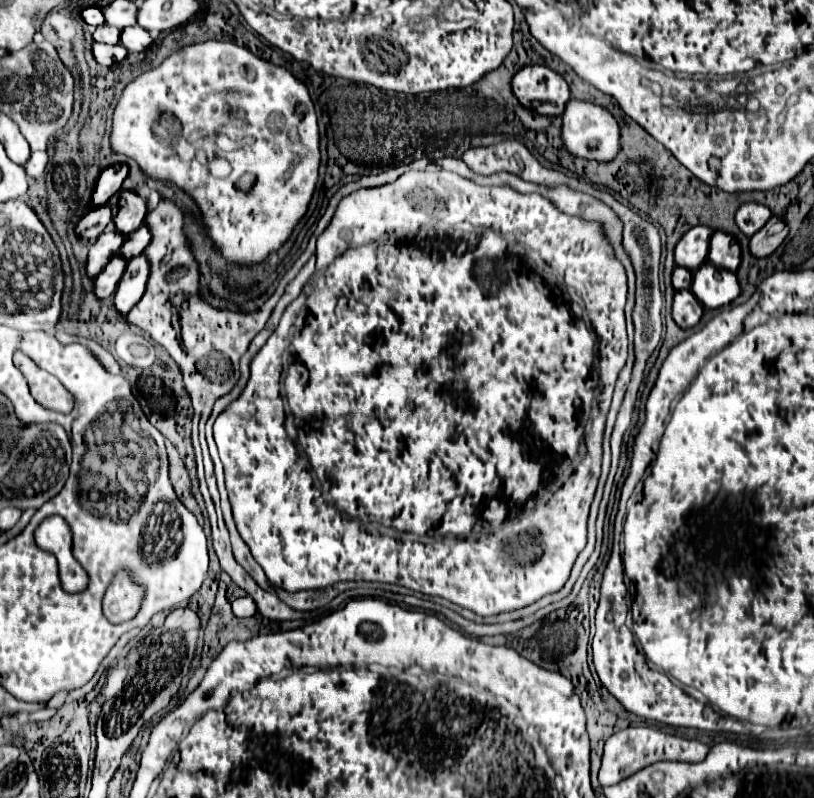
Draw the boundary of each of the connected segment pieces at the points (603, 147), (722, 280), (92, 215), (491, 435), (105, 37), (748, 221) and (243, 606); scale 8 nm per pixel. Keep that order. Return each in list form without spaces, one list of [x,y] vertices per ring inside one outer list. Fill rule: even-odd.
[[[571,98],[561,114],[561,140],[571,156],[607,164],[613,162],[621,150],[621,128],[607,108],[587,100]]]
[[[705,262],[693,272],[691,292],[695,298],[699,298],[703,308],[715,310],[715,308],[721,308],[733,302],[739,296],[741,288],[733,272],[721,270]]]
[[[99,206],[99,208],[93,208],[89,210],[75,226],[75,234],[85,238],[85,240],[91,240],[91,238],[97,238],[105,226],[113,220],[113,214],[109,210],[109,206]]]
[[[439,170],[439,172],[407,172],[403,174],[401,178],[397,178],[393,184],[385,184],[385,186],[379,186],[379,188],[369,188],[369,190],[357,190],[349,196],[345,196],[339,206],[337,206],[337,212],[329,224],[329,228],[319,236],[317,240],[317,270],[313,274],[313,278],[309,280],[309,284],[305,286],[305,290],[301,292],[299,297],[294,300],[289,307],[295,308],[295,320],[301,320],[303,324],[279,324],[279,330],[281,330],[281,340],[285,338],[287,340],[287,334],[291,334],[289,342],[287,342],[287,348],[285,348],[285,342],[281,340],[267,340],[265,346],[259,350],[259,354],[253,358],[251,362],[251,378],[247,382],[247,388],[243,390],[243,394],[233,402],[229,404],[215,420],[213,424],[213,436],[218,448],[219,456],[224,468],[225,486],[227,492],[229,492],[229,502],[231,502],[231,508],[233,508],[233,518],[235,518],[235,524],[237,524],[237,530],[241,534],[241,538],[245,540],[245,544],[249,546],[253,558],[257,560],[257,564],[265,570],[269,582],[273,586],[281,586],[283,590],[289,590],[289,586],[297,586],[297,592],[299,590],[317,590],[317,588],[325,588],[325,586],[331,586],[331,584],[337,584],[337,582],[343,582],[343,580],[369,580],[369,582],[387,582],[387,584],[397,584],[397,586],[405,586],[405,588],[411,588],[415,592],[421,592],[421,594],[429,594],[429,596],[439,596],[439,598],[445,598],[453,604],[459,604],[461,608],[467,608],[467,610],[473,610],[475,614],[479,616],[491,616],[491,614],[499,614],[499,612],[507,612],[507,610],[517,610],[517,608],[523,608],[523,606],[529,606],[533,602],[537,602],[539,598],[543,598],[545,594],[553,594],[557,590],[563,588],[563,584],[567,582],[569,578],[569,572],[579,556],[579,552],[585,548],[587,544],[587,516],[589,516],[589,506],[593,502],[593,494],[595,494],[599,477],[601,474],[602,464],[602,440],[603,440],[603,426],[606,423],[606,417],[609,411],[609,404],[611,404],[611,394],[613,394],[613,386],[615,386],[615,380],[617,380],[617,374],[619,370],[625,366],[625,360],[627,360],[627,332],[625,332],[625,296],[627,296],[627,276],[625,276],[625,268],[621,266],[621,262],[615,258],[613,254],[613,248],[609,246],[609,242],[605,242],[605,236],[601,234],[601,226],[597,222],[585,222],[581,218],[575,218],[575,216],[567,216],[567,214],[561,214],[549,200],[545,200],[543,196],[539,194],[519,194],[515,192],[513,188],[509,186],[497,186],[497,188],[485,188],[485,186],[477,186],[473,184],[471,180],[465,180],[453,172],[447,172],[447,170]],[[497,230],[501,230],[501,234],[505,234],[505,242],[507,246],[503,250],[497,252]],[[537,252],[541,258],[543,258],[543,264],[549,266],[549,270],[543,270],[539,268],[537,260],[529,254]],[[561,284],[567,284],[571,286],[585,302],[585,310],[589,314],[589,320],[593,324],[593,330],[599,338],[599,396],[596,398],[597,408],[599,409],[599,415],[593,418],[585,430],[585,454],[579,458],[580,464],[575,466],[573,474],[569,476],[568,480],[563,482],[561,488],[557,488],[555,492],[541,492],[543,488],[547,488],[547,470],[551,468],[553,464],[553,456],[555,460],[559,460],[559,466],[563,470],[569,468],[573,456],[577,454],[577,448],[579,448],[579,442],[581,442],[581,436],[583,436],[583,428],[581,428],[581,422],[585,420],[583,416],[589,418],[589,406],[591,406],[591,400],[593,400],[593,390],[597,388],[597,372],[593,370],[593,344],[595,344],[595,336],[591,330],[585,328],[585,322],[579,322],[581,318],[573,318],[573,314],[569,312],[569,304],[563,300],[563,286]],[[511,304],[517,304],[521,308],[527,310],[527,314],[533,318],[533,320],[511,320]],[[281,354],[283,354],[283,360],[287,364],[287,374],[285,374],[285,392],[287,392],[287,400],[289,400],[289,406],[291,406],[291,412],[295,414],[295,424],[299,426],[297,428],[297,442],[299,446],[293,444],[293,440],[287,436],[285,428],[283,428],[283,422],[285,422],[285,416],[283,416],[283,398],[279,394],[279,380],[281,380],[281,374],[283,374],[283,362],[281,362]],[[515,506],[525,506],[523,514],[515,520],[507,520],[509,516],[509,510],[515,508]],[[511,522],[529,522],[527,528],[511,528]],[[411,534],[417,534],[417,536],[433,536],[433,538],[445,538],[445,540],[453,540],[453,542],[443,542],[443,544],[425,544],[425,542],[413,542]]]
[[[103,24],[103,26],[95,28],[93,40],[95,40],[95,42],[103,42],[103,44],[117,44],[117,42],[119,42],[119,34],[121,34],[121,30],[117,30],[115,26]]]
[[[755,202],[741,204],[741,208],[735,214],[735,222],[745,236],[753,236],[757,230],[761,230],[767,224],[769,218],[771,218],[771,210]]]
[[[243,596],[243,598],[237,598],[237,600],[233,600],[233,614],[235,616],[253,616],[257,612],[257,608],[255,608],[255,604],[253,604],[253,598],[249,598],[249,596]]]

